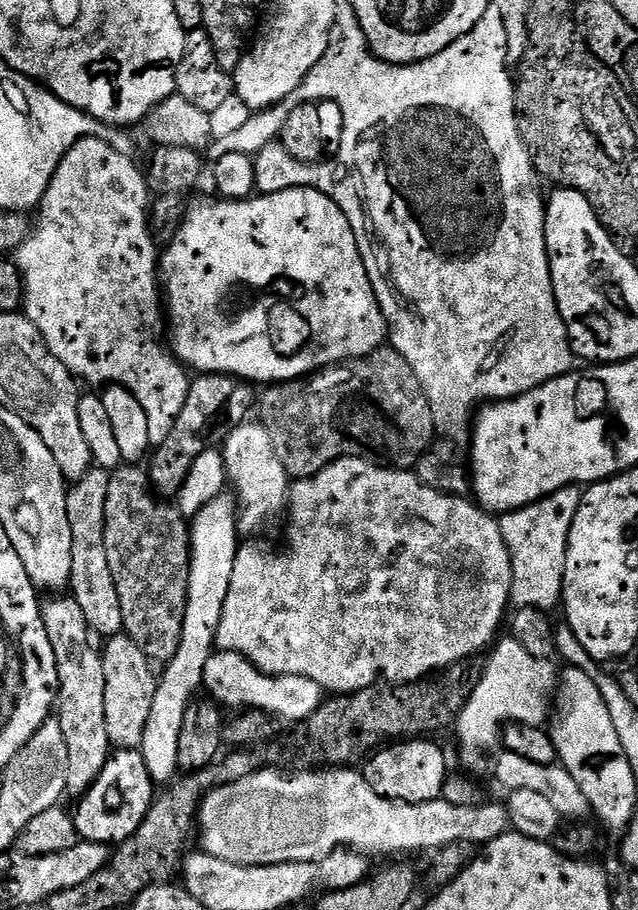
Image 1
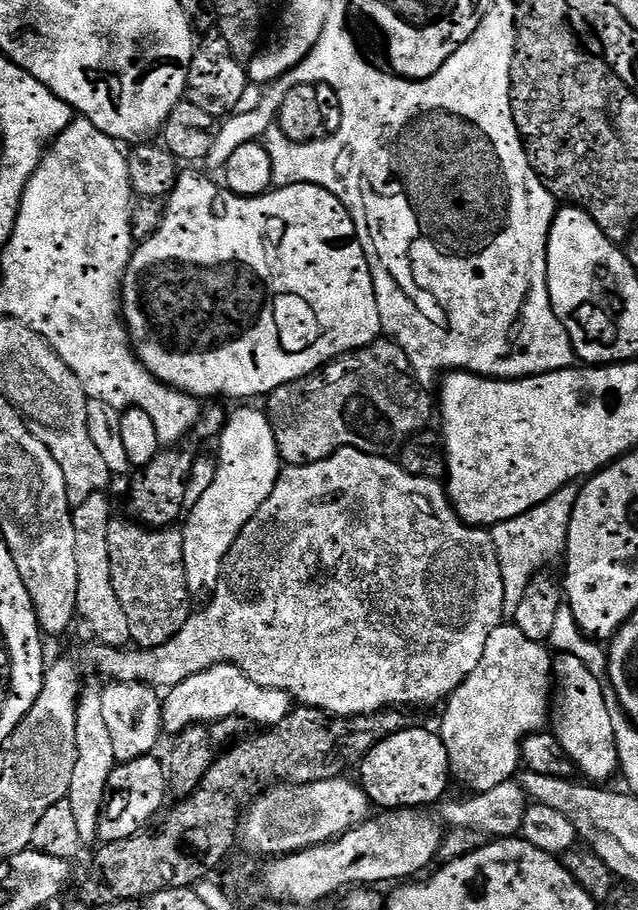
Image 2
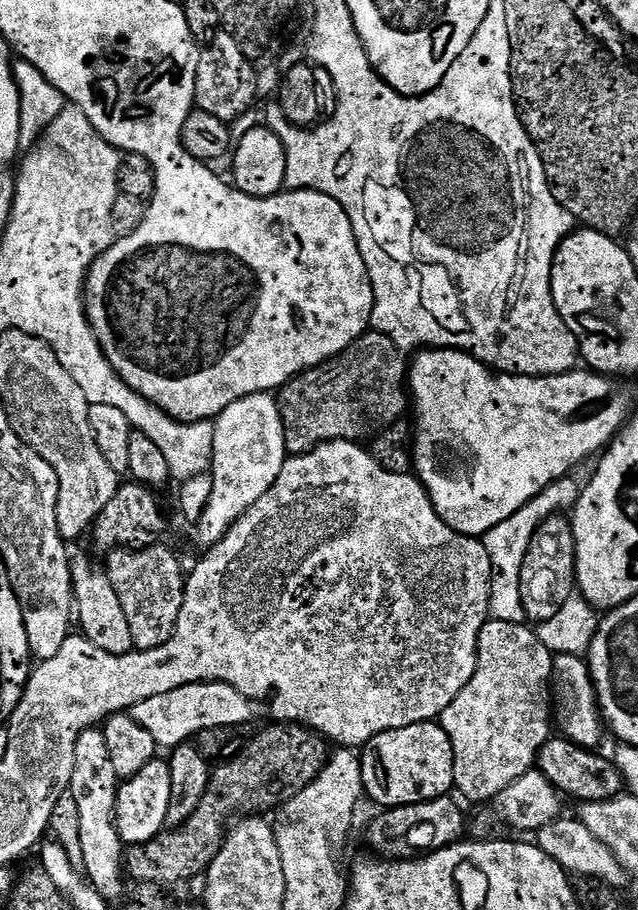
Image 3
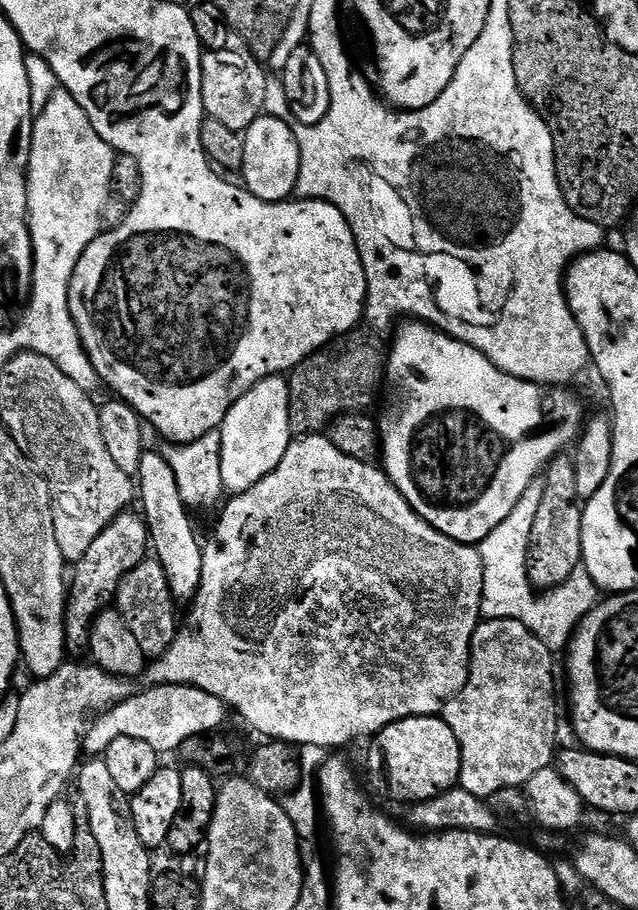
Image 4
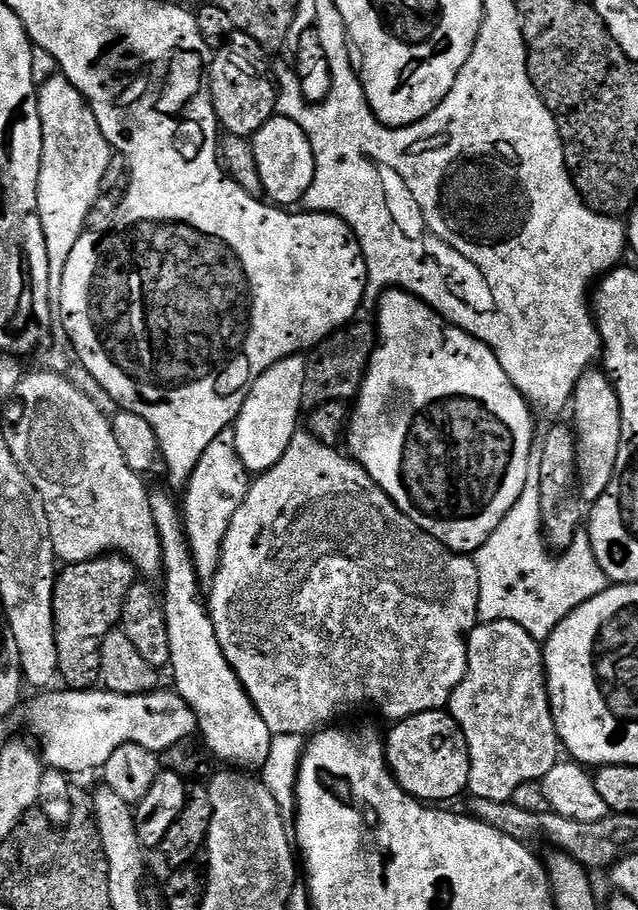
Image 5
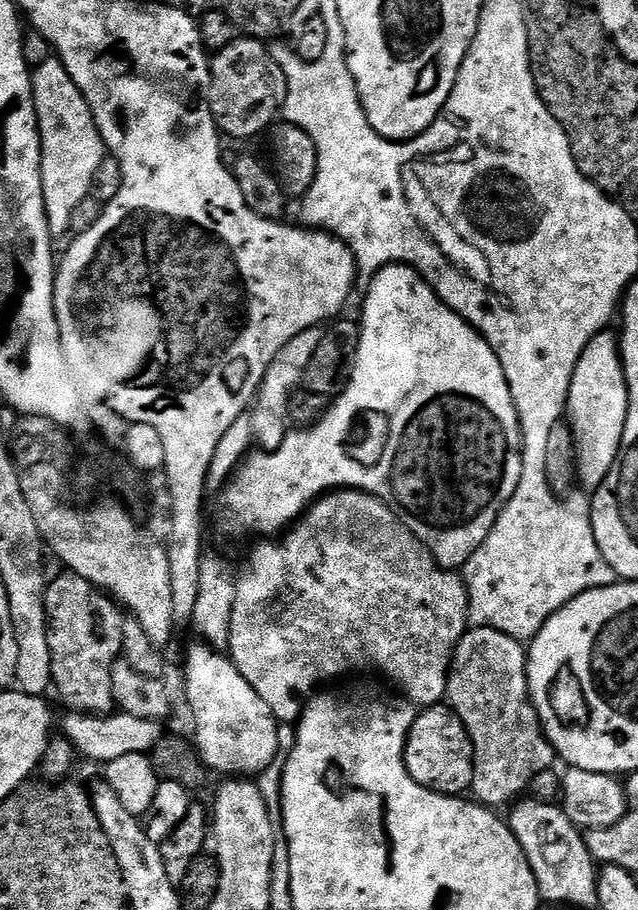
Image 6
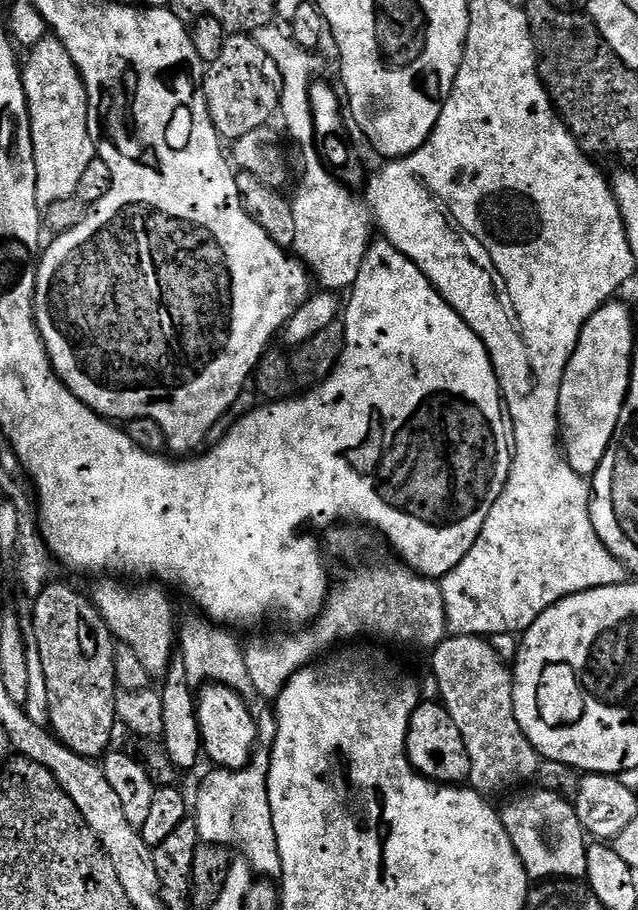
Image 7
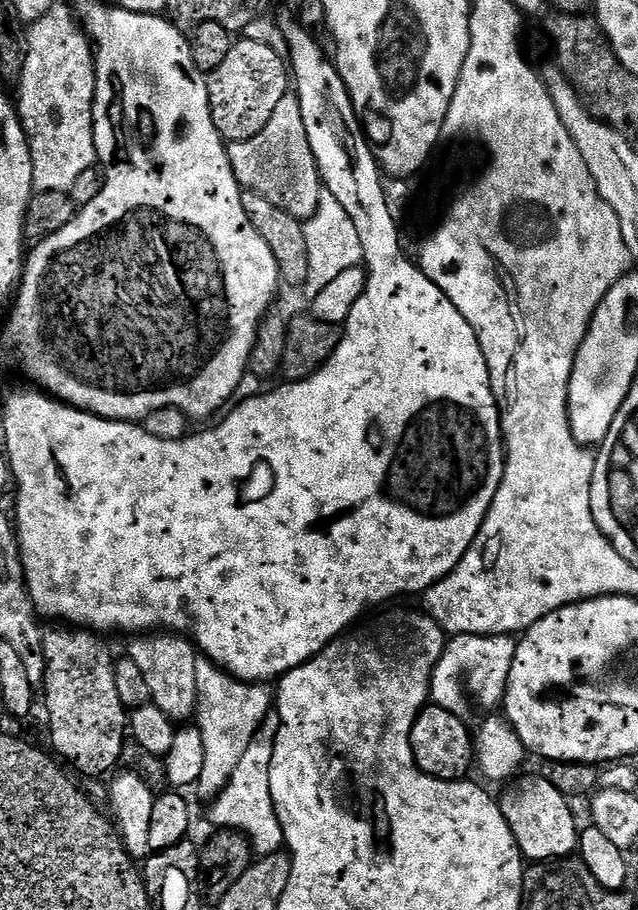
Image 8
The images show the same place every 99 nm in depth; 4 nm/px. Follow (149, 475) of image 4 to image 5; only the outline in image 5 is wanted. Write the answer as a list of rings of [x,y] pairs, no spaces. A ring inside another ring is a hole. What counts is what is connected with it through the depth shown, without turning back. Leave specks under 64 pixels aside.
[[[149,491],[150,510],[154,513],[154,526],[158,526],[158,538],[162,546],[162,599],[164,601],[164,613],[166,614],[166,630],[170,634],[170,673],[174,690],[189,704],[196,715],[196,727],[202,737],[205,746],[221,765],[231,766],[243,773],[256,774],[266,766],[266,760],[270,755],[272,731],[266,722],[262,722],[262,714],[254,706],[250,694],[242,686],[238,674],[226,662],[226,654],[222,654],[222,646],[218,642],[218,634],[214,630],[212,616],[208,612],[205,593],[200,593],[202,581],[198,578],[194,558],[190,550],[188,535],[184,529],[184,517],[181,505],[171,496],[173,493]]]

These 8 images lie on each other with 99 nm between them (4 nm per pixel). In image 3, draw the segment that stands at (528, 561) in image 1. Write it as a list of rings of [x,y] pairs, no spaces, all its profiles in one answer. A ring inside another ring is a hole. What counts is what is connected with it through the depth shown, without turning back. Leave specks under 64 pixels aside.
[[[567,476],[555,480],[550,487],[542,490],[542,494],[538,494],[529,504],[522,506],[522,510],[518,510],[510,518],[506,518],[506,522],[494,526],[494,530],[490,530],[482,538],[492,563],[491,619],[514,622],[515,624],[525,623],[526,617],[522,606],[522,598],[520,597],[522,562],[526,558],[534,534],[540,531],[545,519],[557,514],[567,513],[576,507],[576,500],[580,496],[582,486],[580,482],[577,483],[573,478]]]

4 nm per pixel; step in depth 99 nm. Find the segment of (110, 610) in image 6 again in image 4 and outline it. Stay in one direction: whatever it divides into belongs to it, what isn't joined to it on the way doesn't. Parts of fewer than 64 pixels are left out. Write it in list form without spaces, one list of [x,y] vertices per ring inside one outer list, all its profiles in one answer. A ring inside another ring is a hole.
[[[129,510],[114,518],[114,522],[110,522],[110,526],[106,526],[94,542],[90,542],[90,550],[86,550],[84,557],[75,561],[76,573],[70,576],[68,606],[64,610],[64,643],[69,649],[89,647],[92,624],[115,601],[122,578],[134,570],[134,566],[149,559],[148,521],[139,511],[135,511]]]

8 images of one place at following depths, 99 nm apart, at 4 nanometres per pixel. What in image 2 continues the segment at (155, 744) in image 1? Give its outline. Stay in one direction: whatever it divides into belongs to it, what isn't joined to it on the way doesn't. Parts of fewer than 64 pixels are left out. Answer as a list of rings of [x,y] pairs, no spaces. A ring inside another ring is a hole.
[[[256,406],[237,407],[240,409],[227,417],[224,431],[218,437],[220,456],[214,482],[210,482],[210,490],[206,490],[206,494],[191,505],[182,524],[182,554],[188,590],[193,594],[215,593],[216,583],[224,569],[224,559],[230,554],[246,522],[250,522],[262,502],[270,498],[282,471],[278,442],[274,442],[274,430],[268,421],[268,413],[252,407]]]

